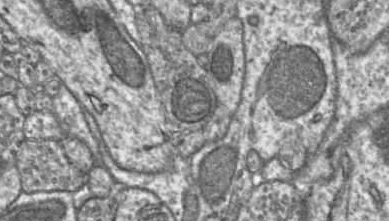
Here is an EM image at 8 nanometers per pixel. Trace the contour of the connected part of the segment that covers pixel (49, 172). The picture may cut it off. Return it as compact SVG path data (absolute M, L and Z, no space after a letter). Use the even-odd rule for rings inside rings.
M26 139L22 142L16 161L21 177L22 191L76 192L86 183L86 176L67 158L60 141L53 139Z

